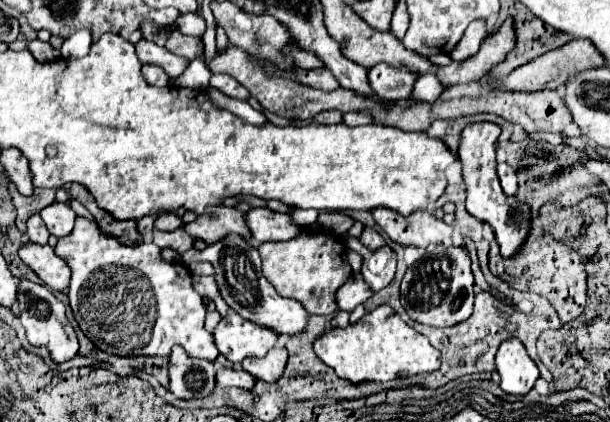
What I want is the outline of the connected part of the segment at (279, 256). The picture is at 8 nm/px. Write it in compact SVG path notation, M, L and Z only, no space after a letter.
M302 228L302 232L292 240L264 242L258 250L262 256L264 276L282 296L298 300L310 314L334 314L338 310L334 294L352 274L346 258L348 248L338 236L318 228Z

